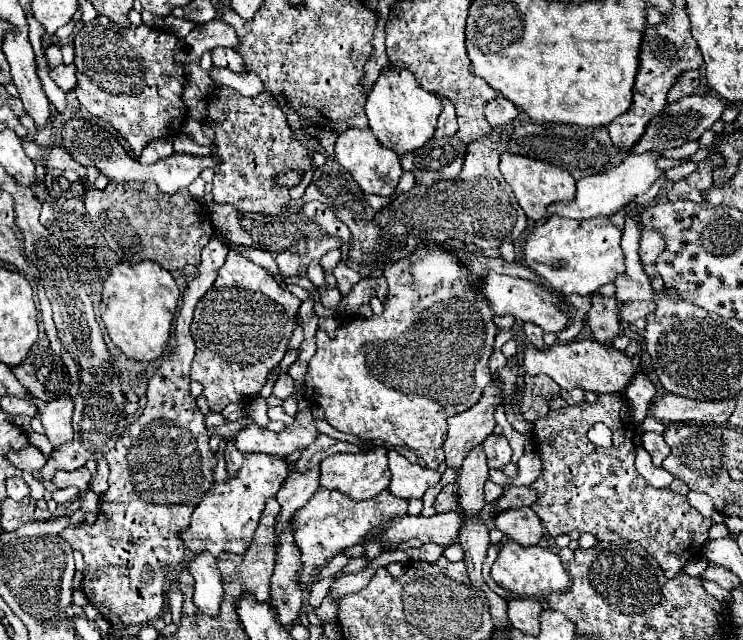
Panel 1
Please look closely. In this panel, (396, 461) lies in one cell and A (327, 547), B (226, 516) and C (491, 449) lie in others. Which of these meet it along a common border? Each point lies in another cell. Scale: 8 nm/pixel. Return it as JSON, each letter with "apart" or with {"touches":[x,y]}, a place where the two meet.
{"A":{"touches":[397,496]},"B":"apart","C":"apart"}

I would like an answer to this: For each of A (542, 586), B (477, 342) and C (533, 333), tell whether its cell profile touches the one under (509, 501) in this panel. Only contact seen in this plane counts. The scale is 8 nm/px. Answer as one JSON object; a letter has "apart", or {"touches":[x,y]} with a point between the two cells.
{"A":"apart","B":"apart","C":"apart"}

